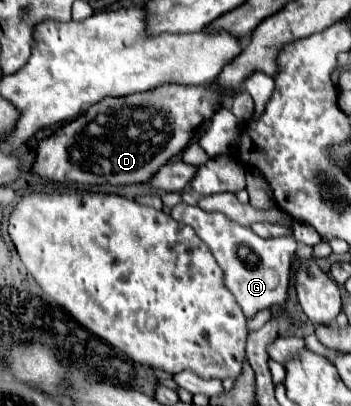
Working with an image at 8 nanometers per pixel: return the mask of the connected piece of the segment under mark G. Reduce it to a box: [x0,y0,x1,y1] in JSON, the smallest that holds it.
[171,202,297,318]

